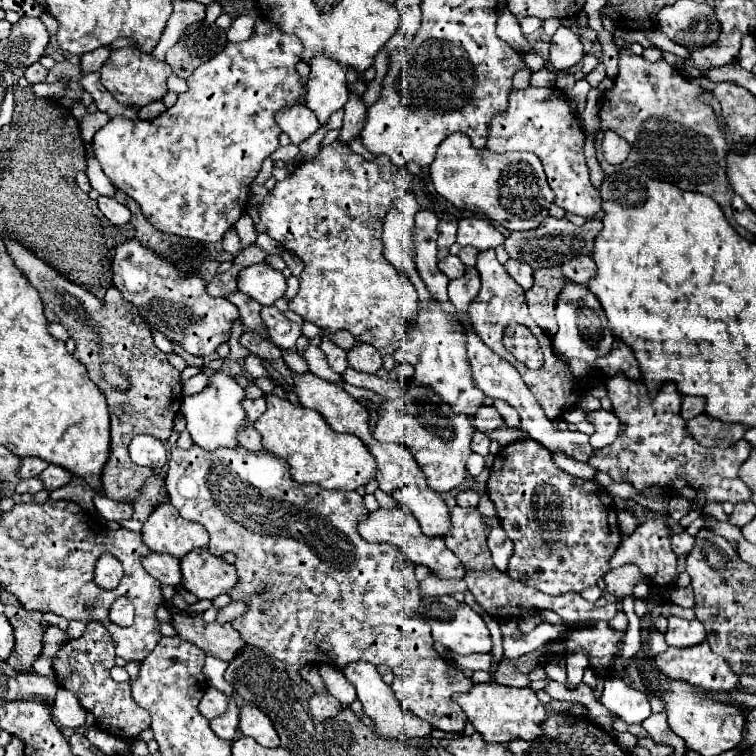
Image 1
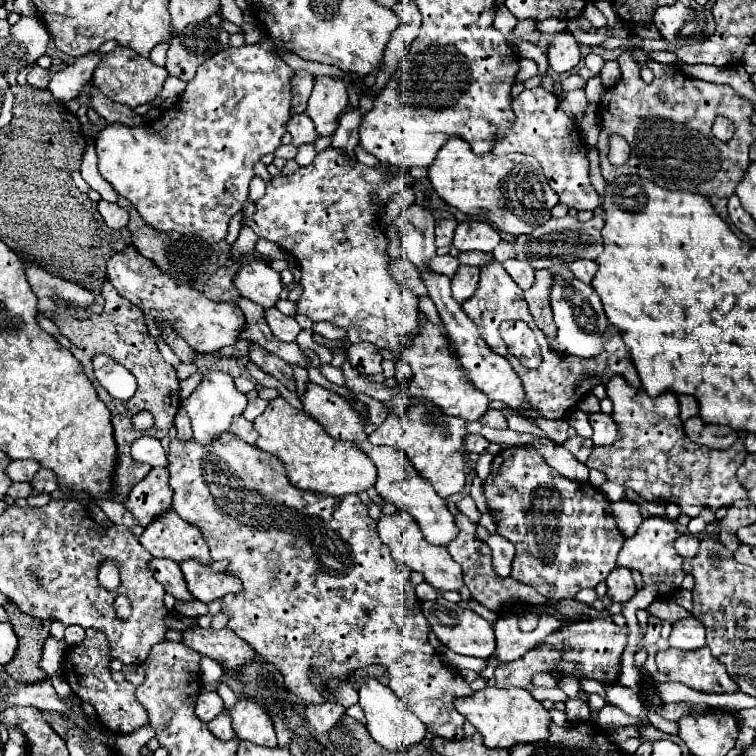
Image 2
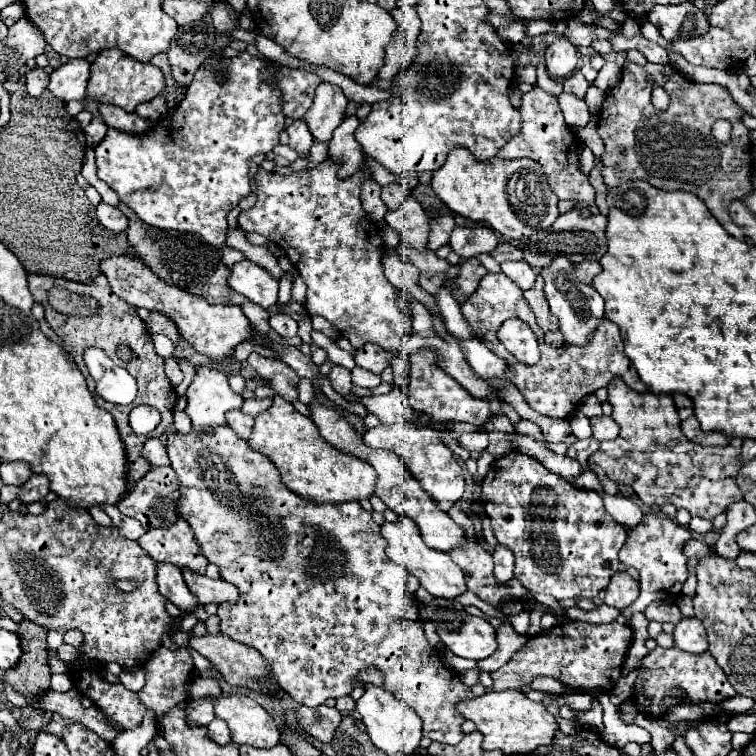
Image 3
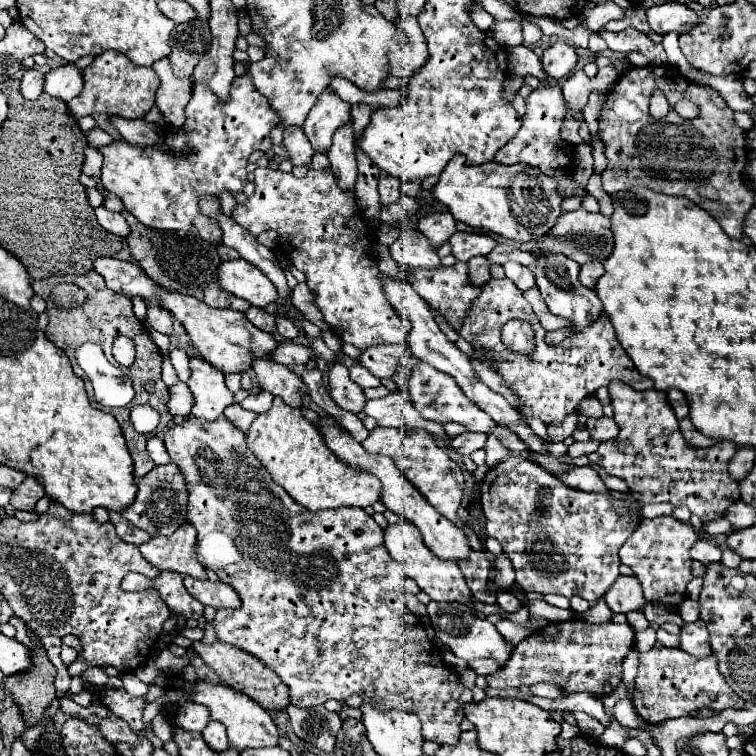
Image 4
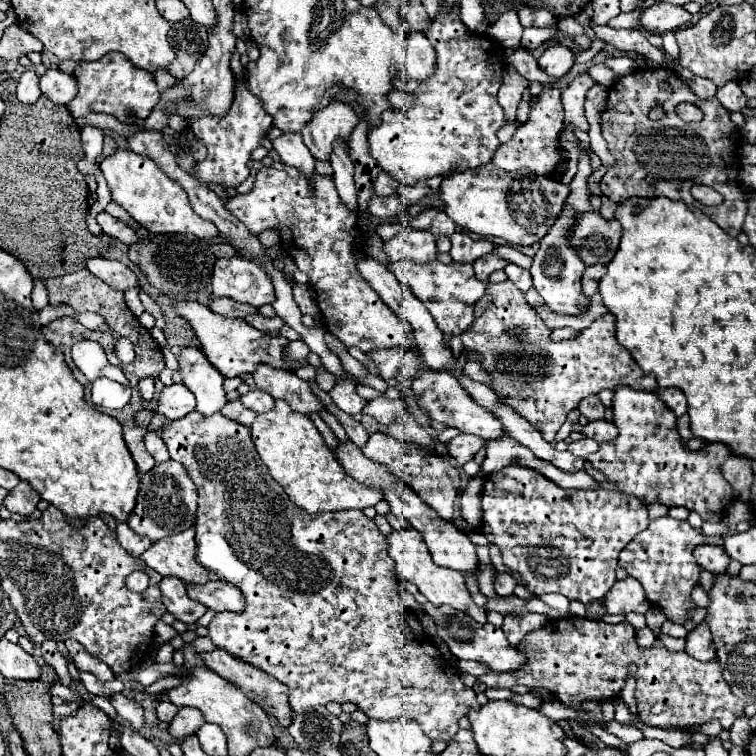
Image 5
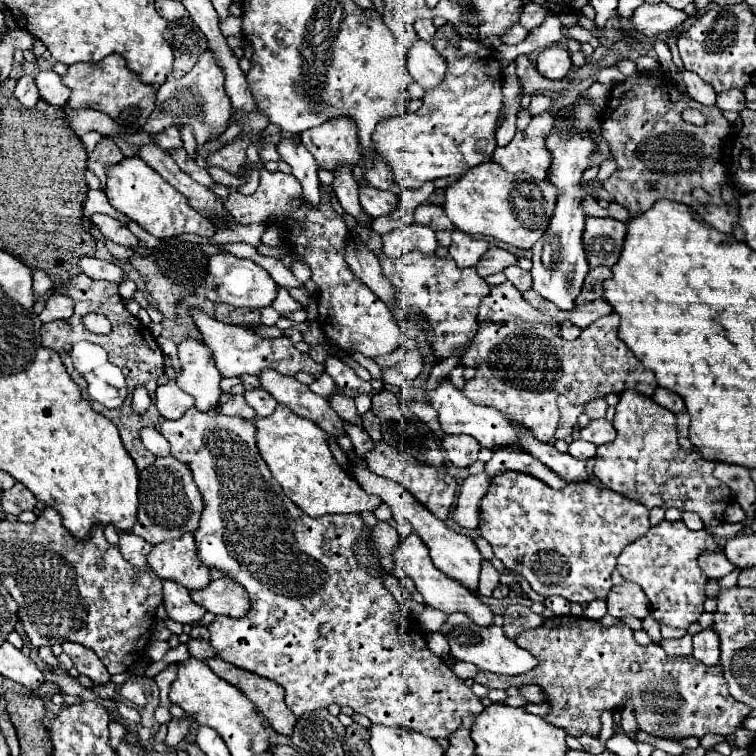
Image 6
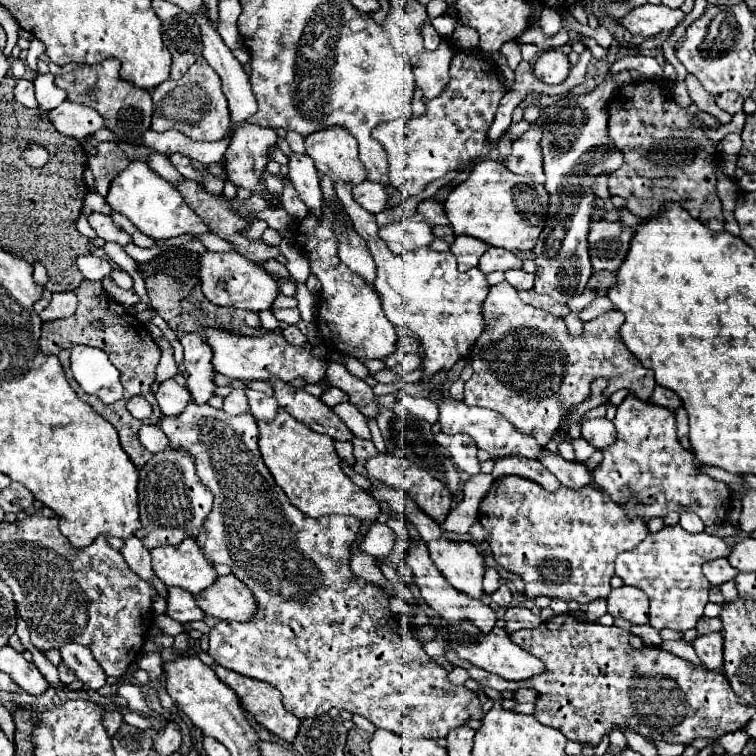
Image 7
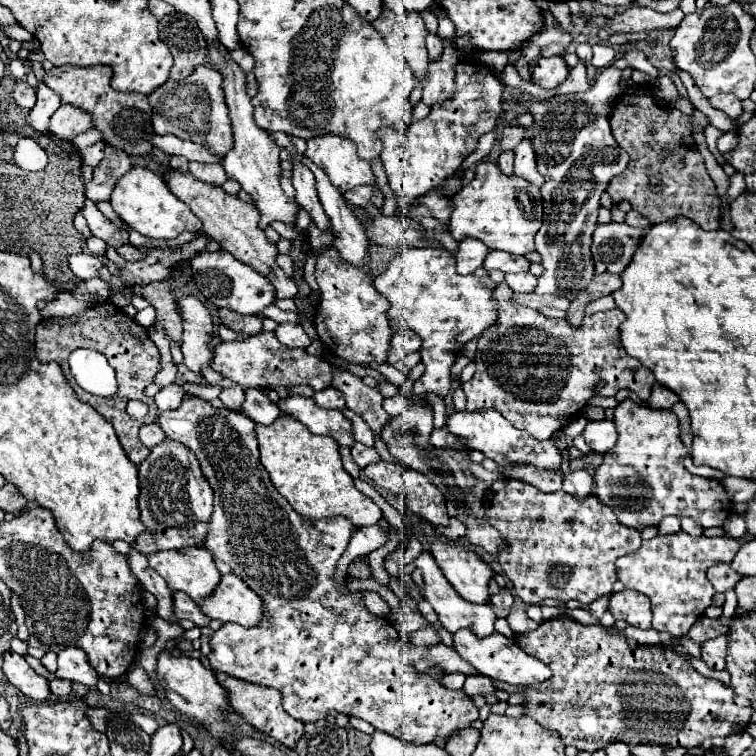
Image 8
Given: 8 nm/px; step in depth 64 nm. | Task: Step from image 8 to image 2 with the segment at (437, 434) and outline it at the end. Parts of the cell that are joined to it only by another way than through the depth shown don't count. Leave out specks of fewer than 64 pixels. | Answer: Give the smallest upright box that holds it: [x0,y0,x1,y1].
[464,434,488,454]

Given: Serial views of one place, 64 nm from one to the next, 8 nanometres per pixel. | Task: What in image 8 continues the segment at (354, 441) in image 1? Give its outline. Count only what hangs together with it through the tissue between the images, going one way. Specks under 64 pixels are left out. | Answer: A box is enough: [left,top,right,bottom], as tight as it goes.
[256,416,382,528]

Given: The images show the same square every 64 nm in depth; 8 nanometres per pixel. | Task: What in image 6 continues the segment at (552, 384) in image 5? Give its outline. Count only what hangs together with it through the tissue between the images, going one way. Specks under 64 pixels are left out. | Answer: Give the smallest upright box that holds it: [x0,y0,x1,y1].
[462,282,656,442]

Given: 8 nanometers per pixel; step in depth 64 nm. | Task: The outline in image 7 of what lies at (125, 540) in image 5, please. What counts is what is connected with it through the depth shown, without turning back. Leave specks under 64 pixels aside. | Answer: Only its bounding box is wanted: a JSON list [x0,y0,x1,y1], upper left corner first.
[122,538,168,598]

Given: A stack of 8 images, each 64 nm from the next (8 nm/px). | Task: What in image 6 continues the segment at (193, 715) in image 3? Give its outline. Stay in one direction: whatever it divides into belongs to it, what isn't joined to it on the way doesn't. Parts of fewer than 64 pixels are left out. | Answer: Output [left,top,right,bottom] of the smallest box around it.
[164,718,190,748]

